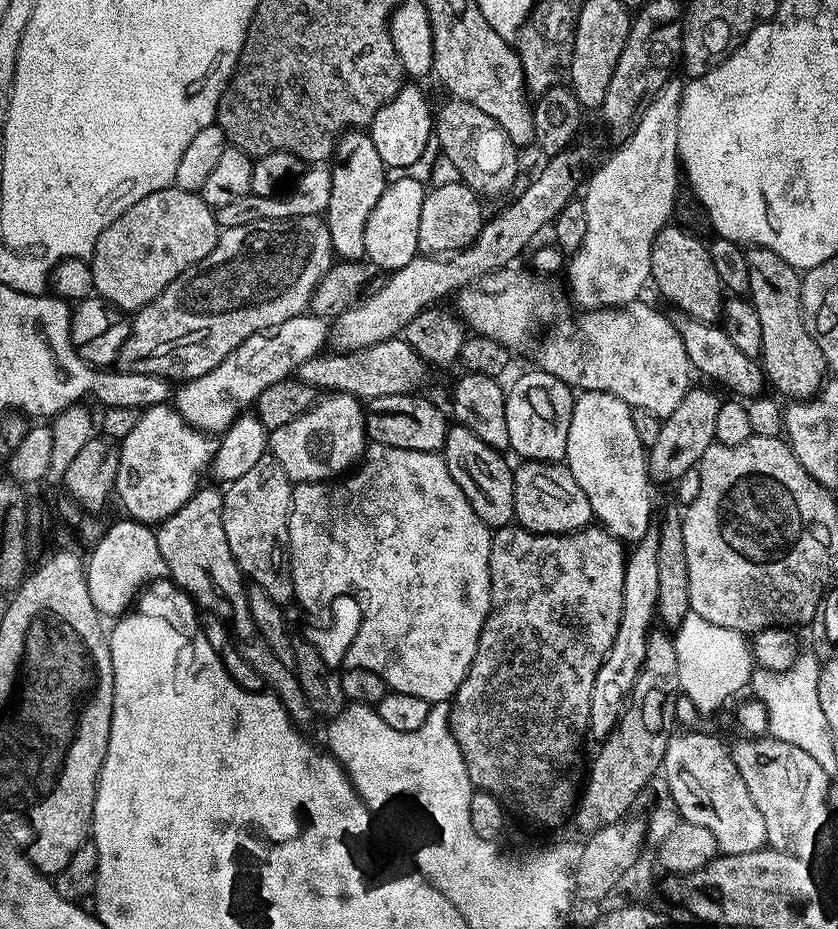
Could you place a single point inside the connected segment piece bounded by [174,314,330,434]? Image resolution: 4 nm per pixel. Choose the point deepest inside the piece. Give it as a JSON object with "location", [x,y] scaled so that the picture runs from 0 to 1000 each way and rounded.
{"location":[252,433]}

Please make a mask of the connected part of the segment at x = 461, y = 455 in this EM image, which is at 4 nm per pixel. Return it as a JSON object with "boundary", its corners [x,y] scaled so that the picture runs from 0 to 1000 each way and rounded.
{"boundary":[[[539,459],[536,460],[535,470],[530,474],[527,490],[535,505],[539,507],[539,512],[558,533],[563,548],[578,559],[584,568],[591,571],[612,563],[616,549],[613,504],[597,492],[600,490],[593,483],[575,476],[575,471],[570,471],[570,467],[566,467],[560,461]]]}

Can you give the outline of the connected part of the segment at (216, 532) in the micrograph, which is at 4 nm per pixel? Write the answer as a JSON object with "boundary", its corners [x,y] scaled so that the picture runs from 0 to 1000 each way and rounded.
{"boundary":[[[235,524],[234,531],[203,558],[192,560],[185,569],[189,579],[189,593],[200,610],[200,620],[211,633],[220,634],[240,656],[254,659],[265,671],[272,672],[277,685],[282,688],[282,698],[286,706],[316,732],[319,740],[339,758],[345,771],[354,780],[364,781],[375,774],[372,761],[358,737],[357,727],[345,716],[327,704],[322,691],[313,687],[303,661],[298,661],[296,639],[297,630],[288,616],[279,596],[274,596],[274,583],[270,583],[270,566],[265,566],[267,531],[260,524]]]}

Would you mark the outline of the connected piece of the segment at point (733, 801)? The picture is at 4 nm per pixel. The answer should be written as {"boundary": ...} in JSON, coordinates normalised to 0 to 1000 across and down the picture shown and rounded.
{"boundary":[[[839,786],[808,787],[795,803],[790,840],[797,843],[801,864],[820,886],[842,889],[857,906],[859,917],[895,919],[916,909],[914,885],[895,859],[885,833],[876,820],[870,802]]]}

